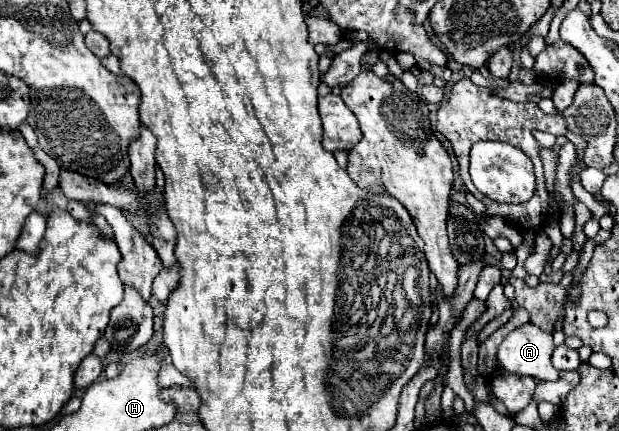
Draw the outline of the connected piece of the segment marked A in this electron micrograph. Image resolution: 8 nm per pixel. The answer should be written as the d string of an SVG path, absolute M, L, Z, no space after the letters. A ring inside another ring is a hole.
M522 324L518 328L514 328L498 346L498 364L512 372L512 374L522 374L522 376L532 376L538 382L546 382L546 380L558 380L560 372L552 366L550 356L552 356L552 334L542 332L538 326L534 324Z

